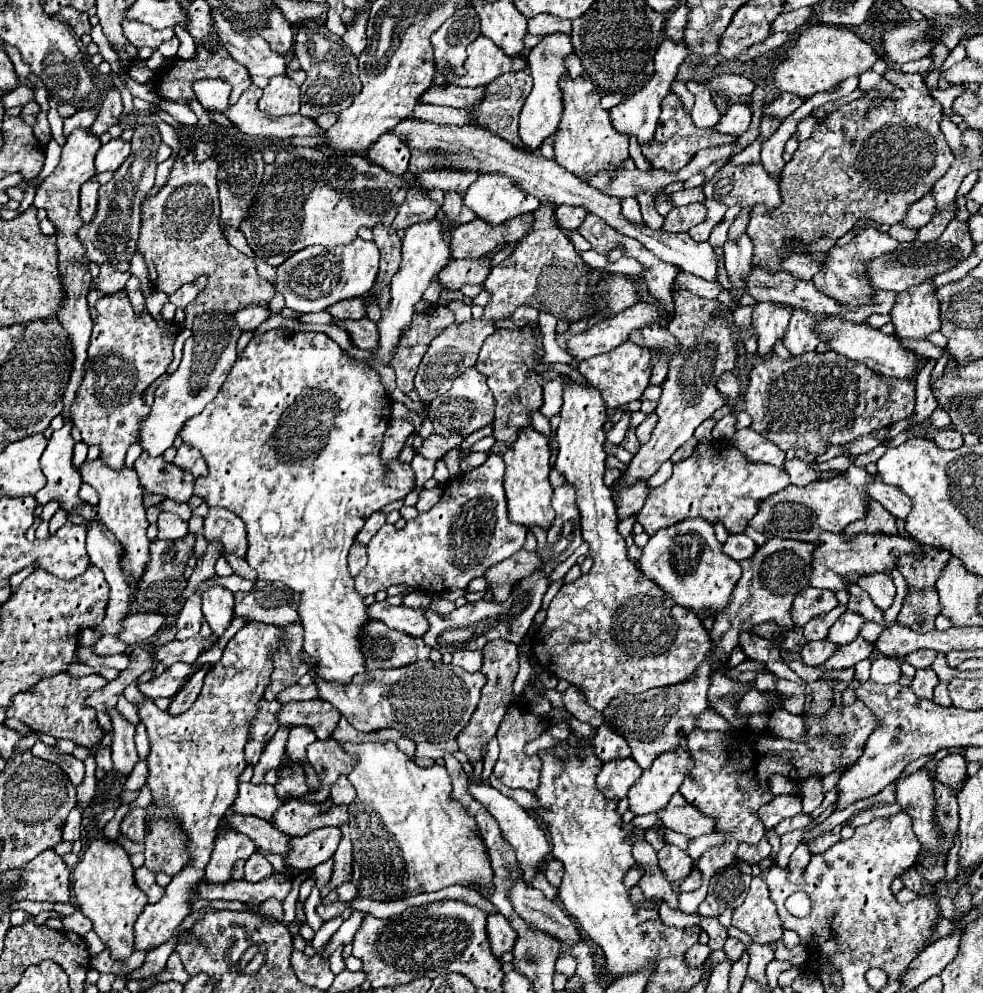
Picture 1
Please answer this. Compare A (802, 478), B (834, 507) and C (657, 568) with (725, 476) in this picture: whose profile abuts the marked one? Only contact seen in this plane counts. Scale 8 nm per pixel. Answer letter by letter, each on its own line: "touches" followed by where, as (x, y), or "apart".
A: touches (787, 473)
B: touches (764, 500)
C: touches (681, 520)

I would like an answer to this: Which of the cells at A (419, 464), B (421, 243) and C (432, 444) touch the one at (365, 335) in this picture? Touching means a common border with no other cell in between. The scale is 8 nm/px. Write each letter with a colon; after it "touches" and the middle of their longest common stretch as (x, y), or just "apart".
A: apart
B: touches (377, 338)
C: apart

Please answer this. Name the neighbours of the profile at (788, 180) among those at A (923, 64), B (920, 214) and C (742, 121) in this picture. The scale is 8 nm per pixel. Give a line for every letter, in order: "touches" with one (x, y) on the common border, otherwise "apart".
A: touches (909, 72)
B: touches (912, 203)
C: apart

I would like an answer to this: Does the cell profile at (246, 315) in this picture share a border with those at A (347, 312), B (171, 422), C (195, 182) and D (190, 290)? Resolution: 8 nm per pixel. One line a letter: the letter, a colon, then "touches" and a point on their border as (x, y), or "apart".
A: apart
B: touches (236, 325)
C: touches (250, 305)
D: apart

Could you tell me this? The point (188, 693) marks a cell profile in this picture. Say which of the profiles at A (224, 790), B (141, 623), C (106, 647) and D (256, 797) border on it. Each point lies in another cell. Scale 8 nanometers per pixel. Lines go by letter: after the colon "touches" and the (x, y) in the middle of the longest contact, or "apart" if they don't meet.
A: touches (193, 702)
B: apart
C: apart
D: apart

